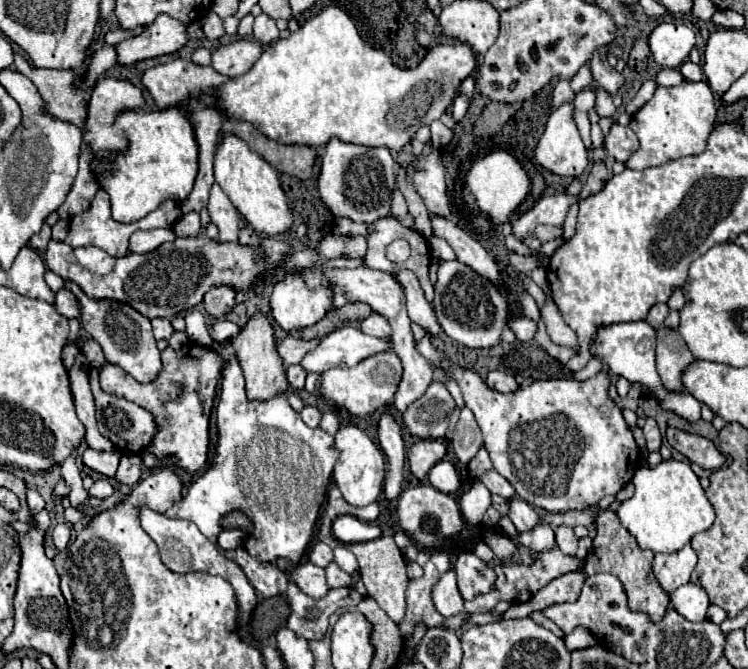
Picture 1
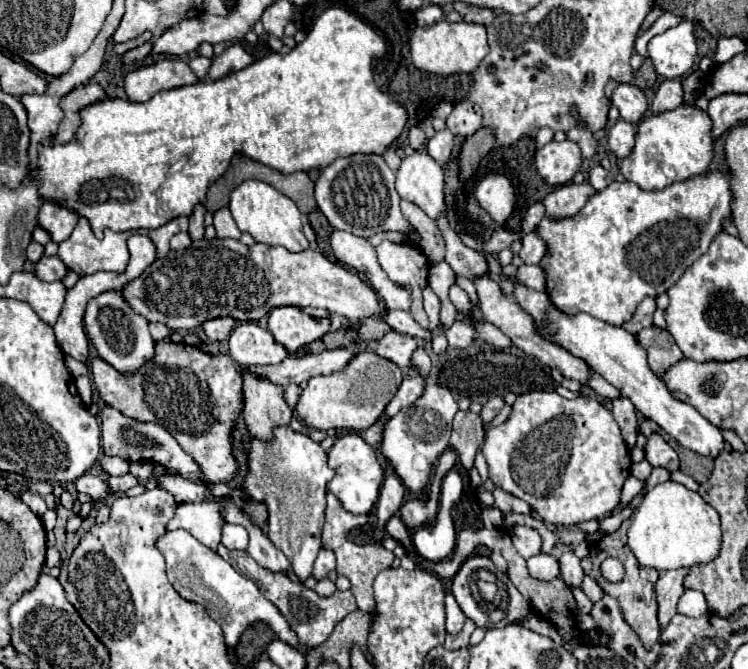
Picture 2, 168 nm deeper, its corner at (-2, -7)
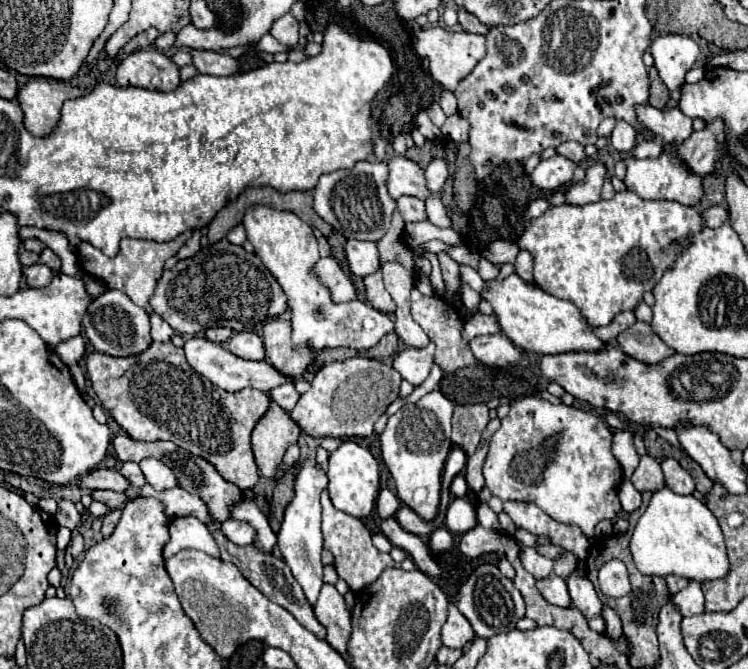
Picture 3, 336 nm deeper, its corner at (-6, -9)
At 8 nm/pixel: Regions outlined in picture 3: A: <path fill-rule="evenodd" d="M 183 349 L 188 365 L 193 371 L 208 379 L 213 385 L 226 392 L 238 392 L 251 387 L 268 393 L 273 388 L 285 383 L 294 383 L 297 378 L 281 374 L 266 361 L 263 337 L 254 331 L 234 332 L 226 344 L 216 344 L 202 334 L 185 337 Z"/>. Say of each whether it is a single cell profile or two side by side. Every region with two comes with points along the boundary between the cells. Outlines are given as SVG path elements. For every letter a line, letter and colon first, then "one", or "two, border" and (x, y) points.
A: two, border (225, 344), (224, 346), (229, 351), (244, 359), (265, 361)

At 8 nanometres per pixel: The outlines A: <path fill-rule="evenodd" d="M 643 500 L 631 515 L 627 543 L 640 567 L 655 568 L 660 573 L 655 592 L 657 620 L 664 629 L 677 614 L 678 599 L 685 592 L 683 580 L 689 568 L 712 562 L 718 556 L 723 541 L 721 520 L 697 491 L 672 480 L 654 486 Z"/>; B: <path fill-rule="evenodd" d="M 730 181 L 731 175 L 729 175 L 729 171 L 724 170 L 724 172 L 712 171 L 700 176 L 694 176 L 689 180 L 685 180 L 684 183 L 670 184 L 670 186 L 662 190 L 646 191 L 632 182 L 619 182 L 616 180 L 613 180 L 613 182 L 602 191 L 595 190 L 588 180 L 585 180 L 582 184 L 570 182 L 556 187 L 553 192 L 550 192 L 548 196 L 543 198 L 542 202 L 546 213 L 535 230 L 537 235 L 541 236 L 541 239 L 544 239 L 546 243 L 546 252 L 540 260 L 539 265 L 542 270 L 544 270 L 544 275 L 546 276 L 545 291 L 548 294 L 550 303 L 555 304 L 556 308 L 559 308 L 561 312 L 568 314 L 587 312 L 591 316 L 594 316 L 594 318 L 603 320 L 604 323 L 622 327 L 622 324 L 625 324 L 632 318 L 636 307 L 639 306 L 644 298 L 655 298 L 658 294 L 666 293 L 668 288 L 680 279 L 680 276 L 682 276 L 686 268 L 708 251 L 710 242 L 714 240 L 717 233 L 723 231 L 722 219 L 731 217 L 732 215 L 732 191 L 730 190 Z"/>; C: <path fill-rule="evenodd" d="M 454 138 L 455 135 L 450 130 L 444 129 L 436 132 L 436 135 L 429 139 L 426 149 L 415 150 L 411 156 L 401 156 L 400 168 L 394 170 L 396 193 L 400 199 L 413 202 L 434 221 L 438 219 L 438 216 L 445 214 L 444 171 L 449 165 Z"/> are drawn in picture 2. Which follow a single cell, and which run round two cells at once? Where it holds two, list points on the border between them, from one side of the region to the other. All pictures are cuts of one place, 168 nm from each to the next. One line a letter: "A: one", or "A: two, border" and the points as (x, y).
A: two, border (688, 569), (680, 567), (663, 570), (660, 573)
B: two, border (596, 190), (585, 204), (572, 215), (558, 218), (545, 216)
C: two, border (426, 149), (434, 159), (444, 169)

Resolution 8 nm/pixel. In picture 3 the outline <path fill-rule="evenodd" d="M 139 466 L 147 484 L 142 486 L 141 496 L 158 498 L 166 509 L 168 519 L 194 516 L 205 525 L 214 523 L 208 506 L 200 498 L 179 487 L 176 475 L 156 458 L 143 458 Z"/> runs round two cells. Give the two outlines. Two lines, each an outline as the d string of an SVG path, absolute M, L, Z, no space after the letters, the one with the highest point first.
M143 458L139 466L144 473L147 484L151 484L154 490L162 492L171 488L179 487L176 475L168 466L156 458Z
M144 484L141 496L158 498L166 509L168 519L173 517L194 516L205 525L214 523L208 506L200 498L190 494L184 488L176 487L158 492L151 484Z

